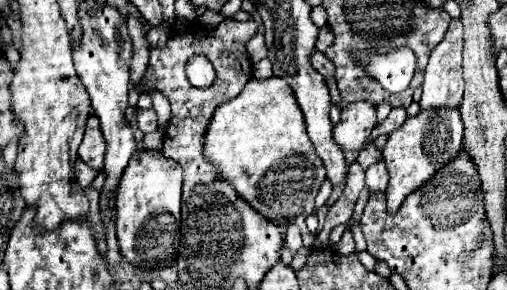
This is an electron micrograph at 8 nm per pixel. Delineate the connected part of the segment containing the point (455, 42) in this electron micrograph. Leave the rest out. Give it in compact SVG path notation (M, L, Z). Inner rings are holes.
M452 19L450 27L446 31L446 37L432 49L430 61L424 71L424 83L422 83L422 99L420 109L432 109L432 107L458 107L464 93L464 81L462 81L462 23L460 19Z

